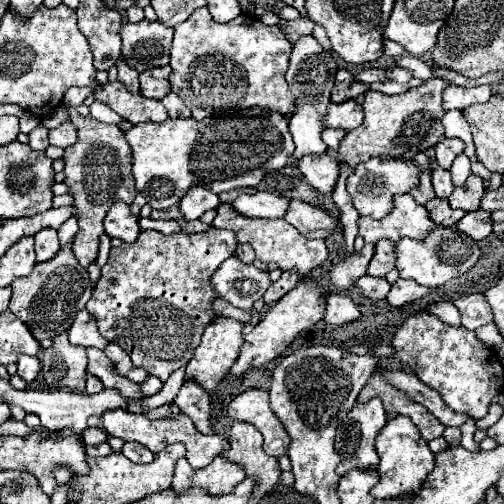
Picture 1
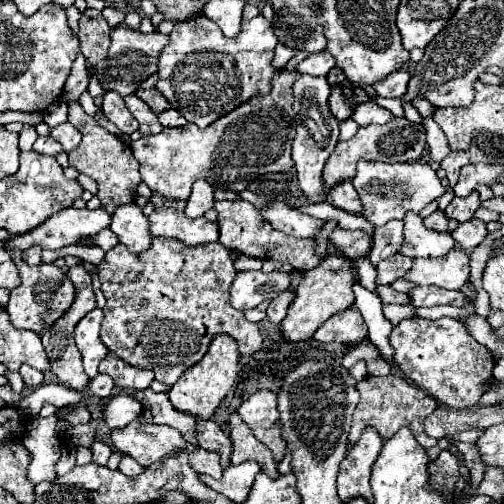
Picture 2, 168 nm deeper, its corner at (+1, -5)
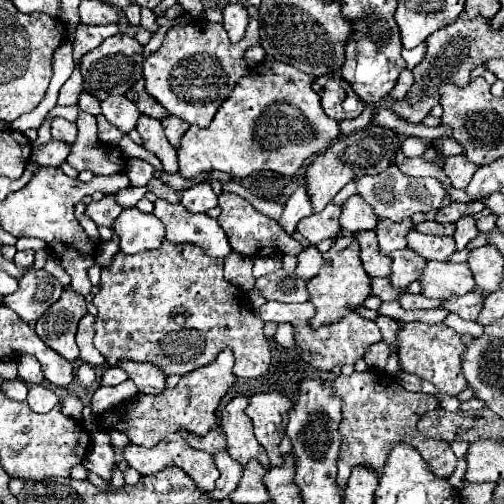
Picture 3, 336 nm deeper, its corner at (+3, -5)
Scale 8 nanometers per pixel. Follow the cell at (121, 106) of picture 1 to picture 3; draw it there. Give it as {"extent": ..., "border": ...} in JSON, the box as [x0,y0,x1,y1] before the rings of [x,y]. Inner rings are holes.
{"extent":[103,97,141,133],"border":[[[109,97],[107,101],[103,101],[103,117],[121,133],[135,129],[139,115],[141,113],[137,113],[137,105],[127,101],[127,97]]]}

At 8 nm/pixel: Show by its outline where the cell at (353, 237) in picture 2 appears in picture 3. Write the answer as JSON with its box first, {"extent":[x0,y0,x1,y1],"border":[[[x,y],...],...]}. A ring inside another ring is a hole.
{"extent":[355,231,391,277],"border":[[[373,231],[355,233],[361,245],[361,261],[369,277],[389,277],[391,273],[391,257],[381,255],[377,245],[377,235]]]}

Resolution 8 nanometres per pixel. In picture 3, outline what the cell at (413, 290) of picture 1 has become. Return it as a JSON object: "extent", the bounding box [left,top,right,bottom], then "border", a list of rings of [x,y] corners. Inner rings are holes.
{"extent":[443,291,485,321],"border":[[[471,291],[463,297],[455,295],[449,301],[443,301],[443,305],[445,305],[445,309],[457,313],[465,321],[477,321],[479,311],[483,309],[483,299],[485,299],[485,295],[481,295],[477,291]]]}

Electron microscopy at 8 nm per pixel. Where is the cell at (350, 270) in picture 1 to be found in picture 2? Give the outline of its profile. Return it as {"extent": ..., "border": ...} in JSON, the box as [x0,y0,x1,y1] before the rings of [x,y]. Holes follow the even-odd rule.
{"extent":[367,221,403,267],"border":[[[389,221],[387,225],[379,227],[373,235],[373,245],[367,255],[373,267],[377,267],[379,261],[391,257],[397,253],[397,249],[403,243],[403,221]]]}

